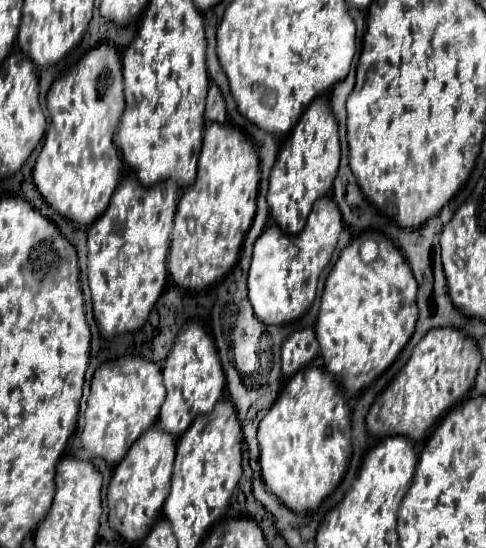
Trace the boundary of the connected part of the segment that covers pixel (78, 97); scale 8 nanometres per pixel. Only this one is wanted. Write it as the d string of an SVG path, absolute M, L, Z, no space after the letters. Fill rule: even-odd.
M102 43L90 49L76 67L72 67L66 75L54 81L48 91L48 111L50 111L50 127L42 145L42 151L34 165L34 183L46 203L56 209L66 219L76 225L92 225L100 213L108 207L112 193L122 177L122 157L112 141L114 129L124 111L124 93L122 93L122 73L120 73L120 53L114 45Z

